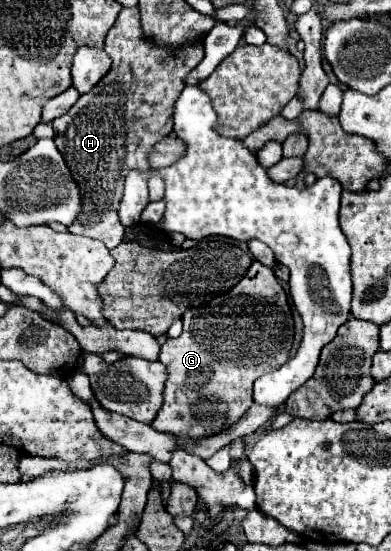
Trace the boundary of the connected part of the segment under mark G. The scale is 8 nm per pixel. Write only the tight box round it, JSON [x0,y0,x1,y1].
[152,262,294,440]

